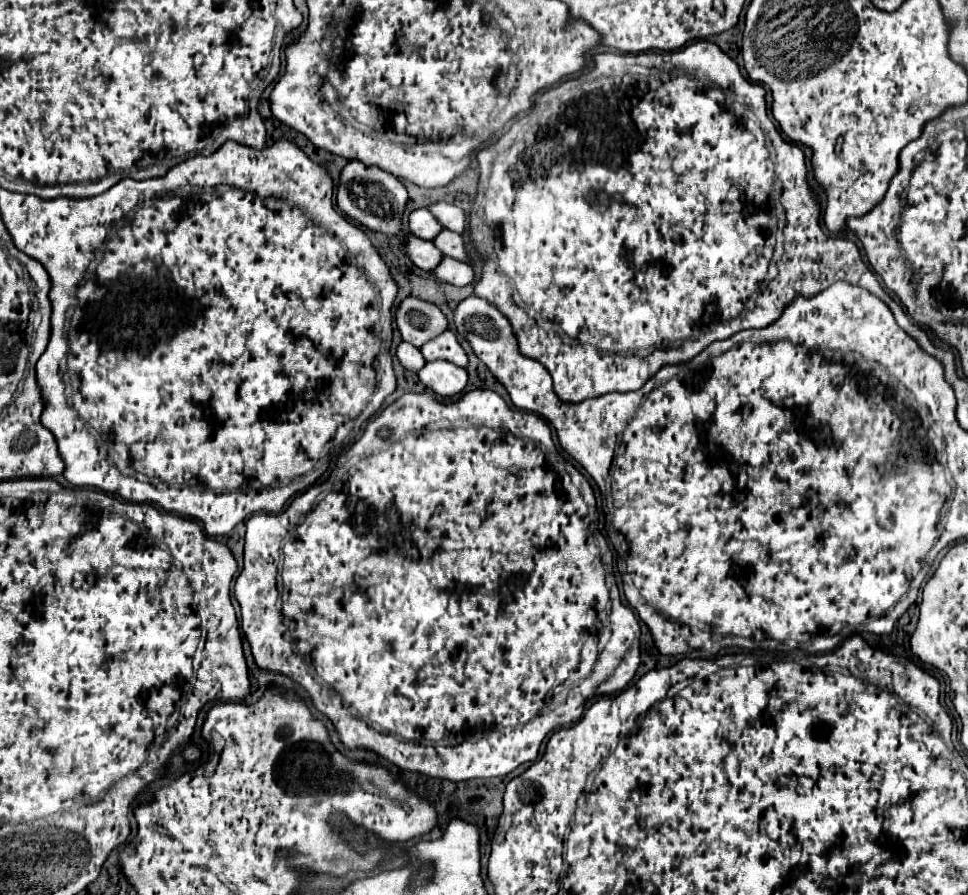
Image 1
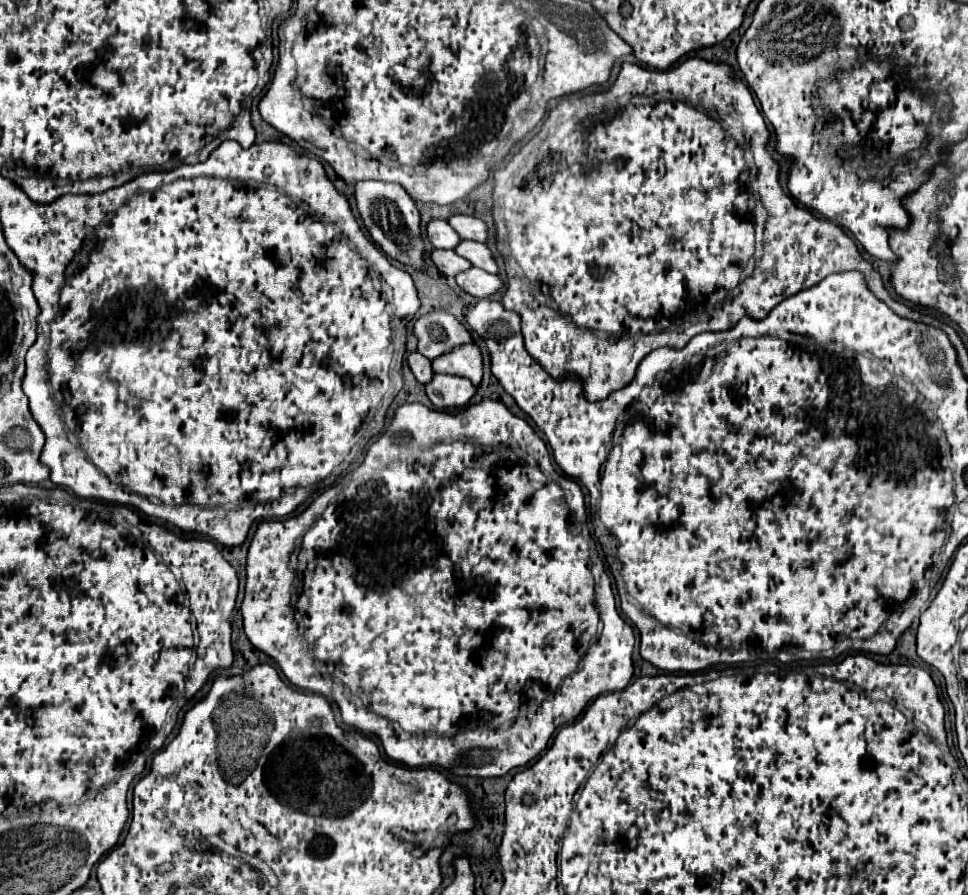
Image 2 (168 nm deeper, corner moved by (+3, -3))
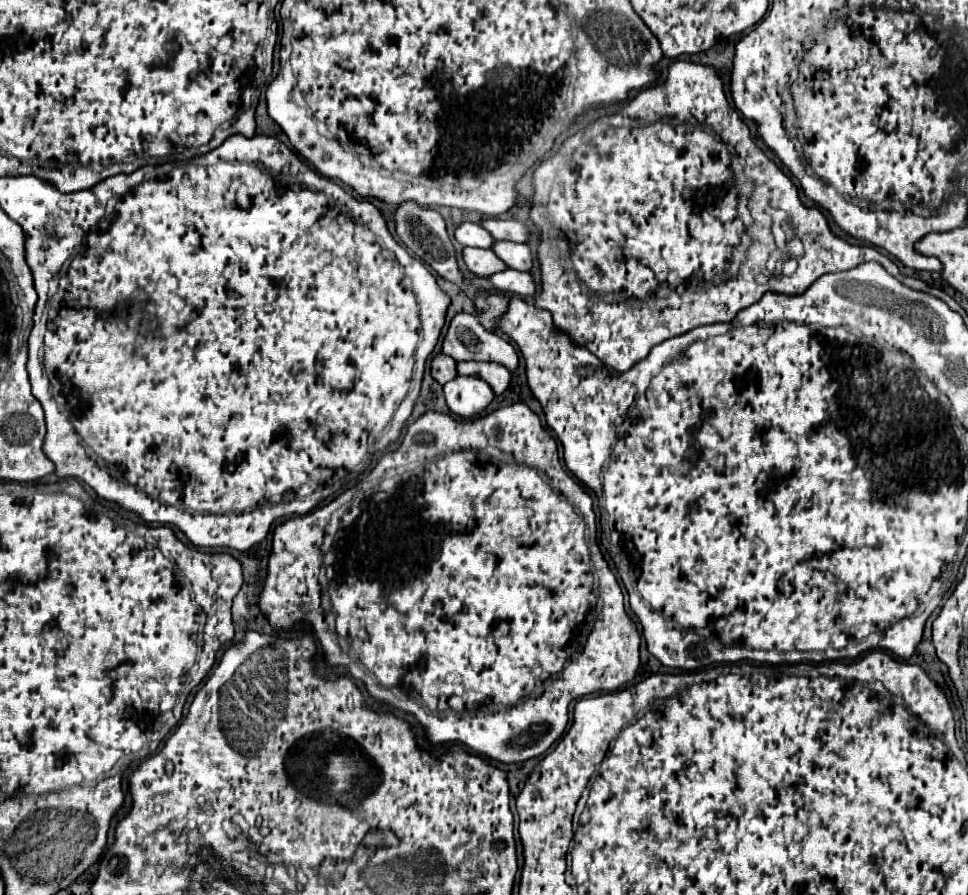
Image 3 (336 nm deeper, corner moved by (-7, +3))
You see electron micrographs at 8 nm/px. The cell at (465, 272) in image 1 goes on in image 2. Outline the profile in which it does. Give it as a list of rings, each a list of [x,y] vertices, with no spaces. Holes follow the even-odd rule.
[[[468,268],[468,270],[460,272],[460,274],[456,274],[456,284],[464,292],[468,292],[468,294],[472,294],[476,298],[486,298],[486,296],[496,294],[496,292],[500,292],[504,288],[504,284],[502,284],[502,280],[498,276],[492,276],[492,274],[484,272],[484,270],[480,270],[480,268]]]

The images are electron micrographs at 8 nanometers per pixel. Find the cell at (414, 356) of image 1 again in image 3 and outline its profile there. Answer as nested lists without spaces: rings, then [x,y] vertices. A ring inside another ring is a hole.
[[[438,354],[434,360],[432,360],[432,376],[434,380],[438,380],[440,384],[446,384],[450,380],[454,380],[458,376],[458,370],[456,370],[456,362],[446,356],[446,354]]]

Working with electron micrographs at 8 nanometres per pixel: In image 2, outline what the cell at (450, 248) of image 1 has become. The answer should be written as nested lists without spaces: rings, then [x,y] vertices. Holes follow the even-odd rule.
[[[462,240],[462,242],[454,248],[454,252],[460,254],[462,258],[466,258],[466,260],[468,260],[472,266],[476,266],[476,268],[482,268],[482,270],[486,270],[486,272],[490,272],[490,274],[496,274],[496,272],[498,272],[498,266],[496,266],[496,262],[494,262],[488,246],[482,244],[482,242]]]

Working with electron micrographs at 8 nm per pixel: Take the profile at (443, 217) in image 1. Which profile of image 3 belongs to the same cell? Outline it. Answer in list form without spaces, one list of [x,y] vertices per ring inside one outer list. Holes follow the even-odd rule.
[[[488,218],[482,222],[482,226],[496,238],[496,240],[512,240],[512,242],[528,242],[530,240],[530,228],[518,220],[500,220],[500,218]]]

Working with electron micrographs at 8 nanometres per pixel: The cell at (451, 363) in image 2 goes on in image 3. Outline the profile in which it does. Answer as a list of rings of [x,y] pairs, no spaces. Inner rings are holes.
[[[458,362],[458,374],[460,376],[478,376],[490,384],[496,396],[504,394],[510,386],[512,374],[506,372],[500,364],[486,364],[486,362]]]

